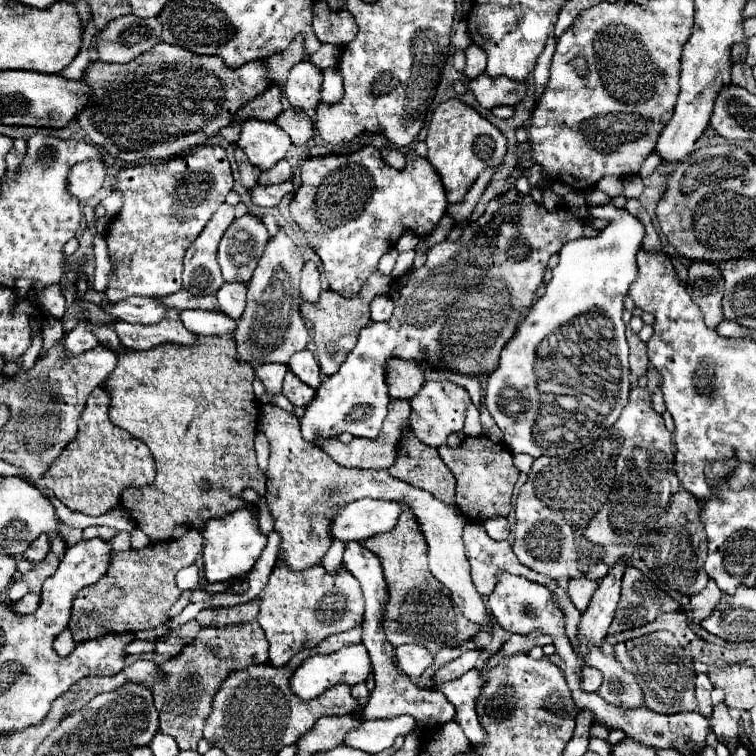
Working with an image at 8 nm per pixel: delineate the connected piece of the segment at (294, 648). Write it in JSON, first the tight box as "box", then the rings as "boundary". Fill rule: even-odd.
{"box":[258,565,364,665],"boundary":[[[286,565],[274,567],[268,585],[260,593],[258,623],[264,629],[270,643],[270,665],[286,665],[292,655],[304,649],[314,639],[318,645],[322,639],[354,629],[362,625],[364,597],[356,577],[344,567],[330,575],[322,565],[314,565],[306,571],[290,571]]]}

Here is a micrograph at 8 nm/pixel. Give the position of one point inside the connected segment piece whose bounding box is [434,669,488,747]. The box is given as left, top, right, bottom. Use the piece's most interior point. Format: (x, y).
(462, 692)

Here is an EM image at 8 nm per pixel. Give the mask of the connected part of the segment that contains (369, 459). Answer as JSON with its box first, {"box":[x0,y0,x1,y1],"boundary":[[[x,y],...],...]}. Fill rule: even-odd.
{"box":[316,399,410,469],"boundary":[[[392,399],[390,401],[390,409],[388,409],[388,417],[384,419],[384,427],[382,427],[382,431],[380,431],[380,435],[376,439],[358,439],[358,437],[354,437],[354,441],[342,443],[338,437],[318,437],[316,439],[316,445],[320,445],[336,463],[340,463],[344,467],[388,469],[394,463],[394,457],[396,457],[396,441],[398,441],[398,435],[400,435],[402,425],[408,423],[408,415],[410,415],[408,401]]]}

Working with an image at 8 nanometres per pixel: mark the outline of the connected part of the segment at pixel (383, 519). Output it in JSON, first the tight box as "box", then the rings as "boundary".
{"box":[332,499,408,541],"boundary":[[[358,499],[342,507],[334,517],[332,533],[340,541],[364,541],[372,535],[392,531],[398,523],[400,513],[408,509],[400,499]]]}

